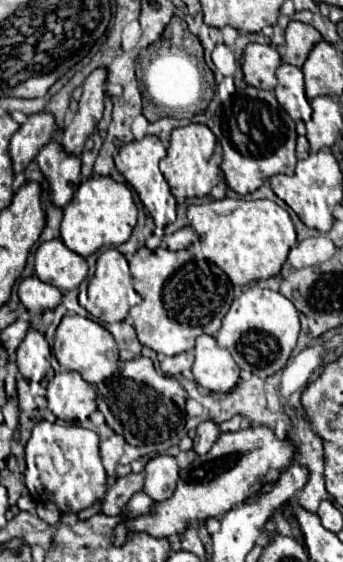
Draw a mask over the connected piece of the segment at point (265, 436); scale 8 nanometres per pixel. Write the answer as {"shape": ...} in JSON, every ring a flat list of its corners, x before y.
{"shape":[[251,426,239,432,227,432,217,438,205,456,197,456,179,474,177,488,171,498,155,502,149,514,141,514,123,520,113,530,113,544,123,546,131,534,145,532,153,538,169,538,183,534,191,522,205,522,209,518,221,520,233,506,245,502,251,494,261,490,265,482,277,478,277,474,293,462,293,446,279,440,267,426]]}

